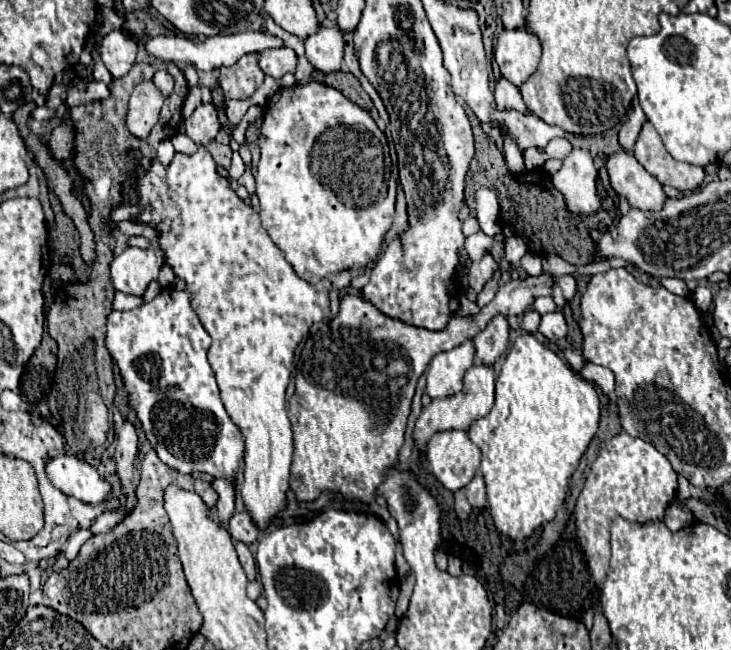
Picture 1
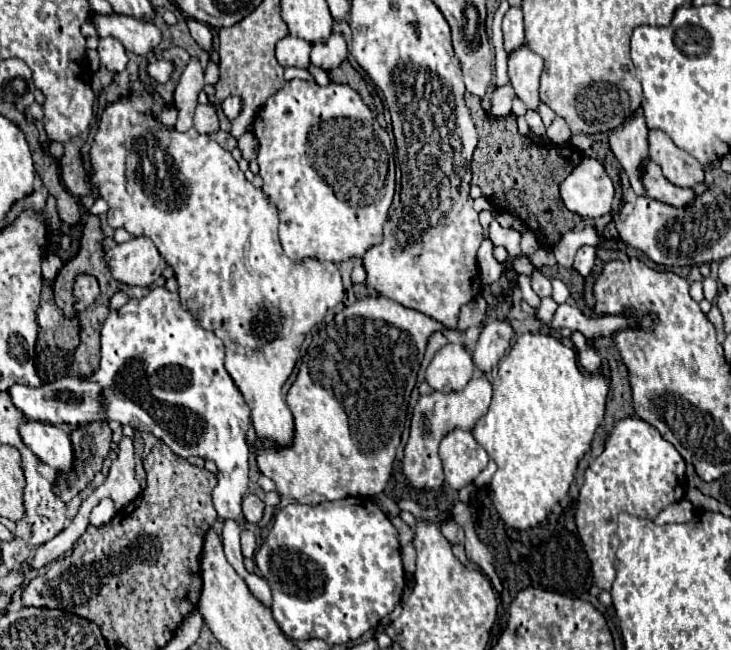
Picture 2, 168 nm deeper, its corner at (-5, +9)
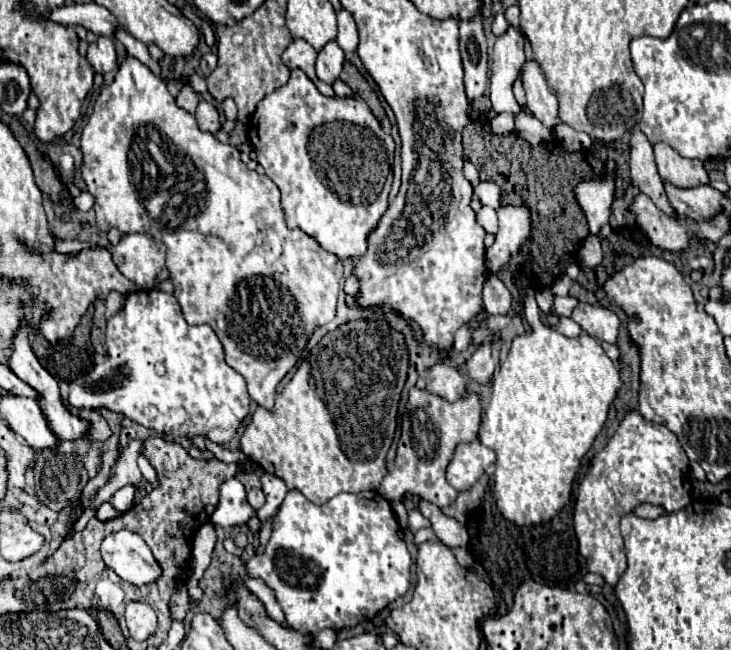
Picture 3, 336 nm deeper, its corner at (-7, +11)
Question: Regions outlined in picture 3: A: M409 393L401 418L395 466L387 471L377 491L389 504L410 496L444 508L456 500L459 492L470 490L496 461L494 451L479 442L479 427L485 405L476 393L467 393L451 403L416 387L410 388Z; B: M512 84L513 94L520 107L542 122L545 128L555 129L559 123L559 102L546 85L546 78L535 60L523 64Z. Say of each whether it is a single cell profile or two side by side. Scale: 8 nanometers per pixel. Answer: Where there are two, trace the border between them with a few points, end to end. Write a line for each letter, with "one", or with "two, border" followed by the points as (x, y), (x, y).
A: two, border (478, 439), (460, 443), (454, 449), (453, 456), (446, 466), (445, 478), (458, 492)
B: two, border (521, 70), (520, 79), (525, 92), (525, 108)

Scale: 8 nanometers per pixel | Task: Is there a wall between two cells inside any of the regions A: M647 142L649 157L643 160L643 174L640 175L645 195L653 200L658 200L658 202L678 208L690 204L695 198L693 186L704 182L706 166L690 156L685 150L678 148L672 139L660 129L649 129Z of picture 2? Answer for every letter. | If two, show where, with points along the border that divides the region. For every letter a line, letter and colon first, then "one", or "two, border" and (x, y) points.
A: two, border (648, 157), (660, 168), (663, 175), (669, 181), (675, 185), (691, 188)

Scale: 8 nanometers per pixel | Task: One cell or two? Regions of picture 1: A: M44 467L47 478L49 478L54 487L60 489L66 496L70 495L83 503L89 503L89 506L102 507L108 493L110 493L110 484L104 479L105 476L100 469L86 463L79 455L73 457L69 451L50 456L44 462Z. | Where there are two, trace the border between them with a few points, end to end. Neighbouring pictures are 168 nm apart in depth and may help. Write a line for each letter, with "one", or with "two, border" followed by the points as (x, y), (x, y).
A: one

